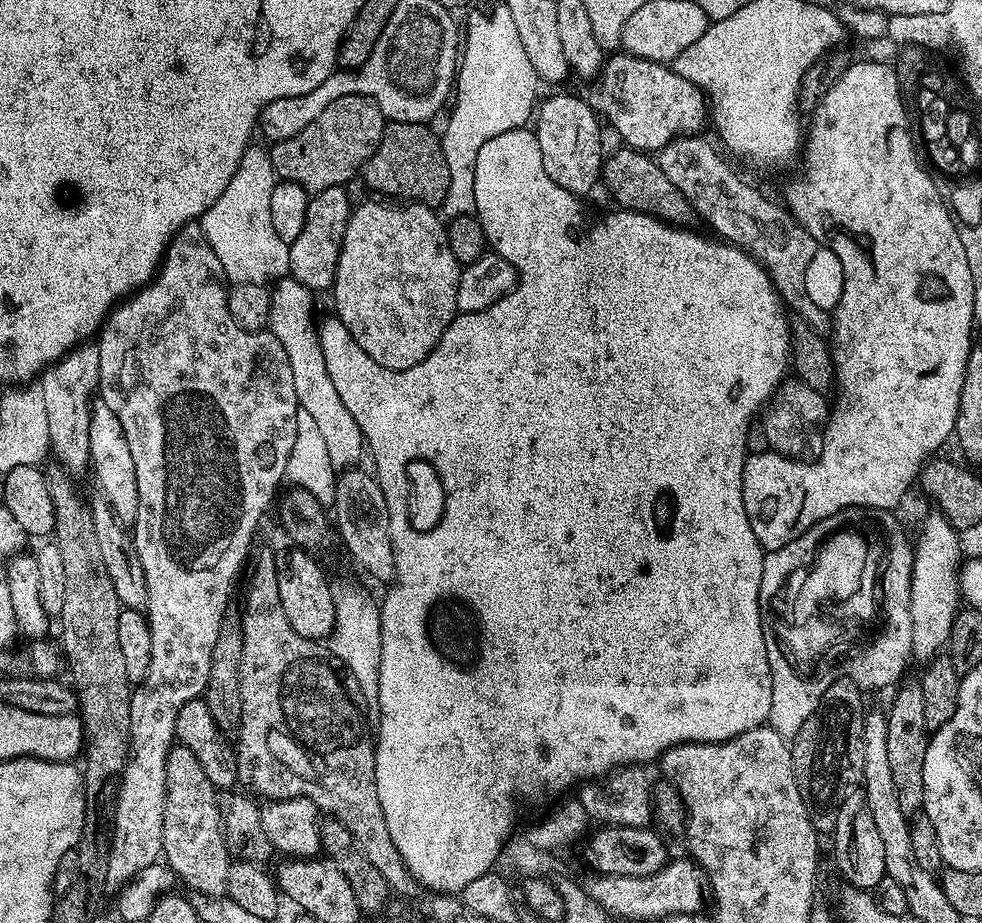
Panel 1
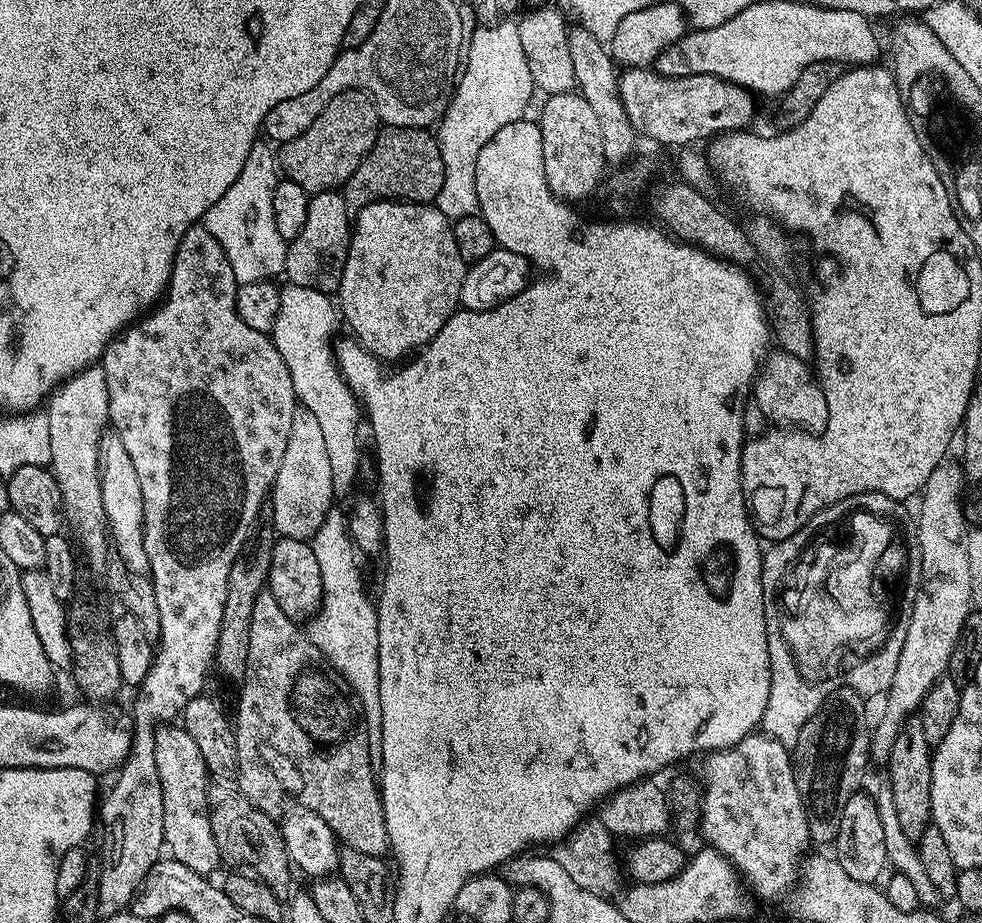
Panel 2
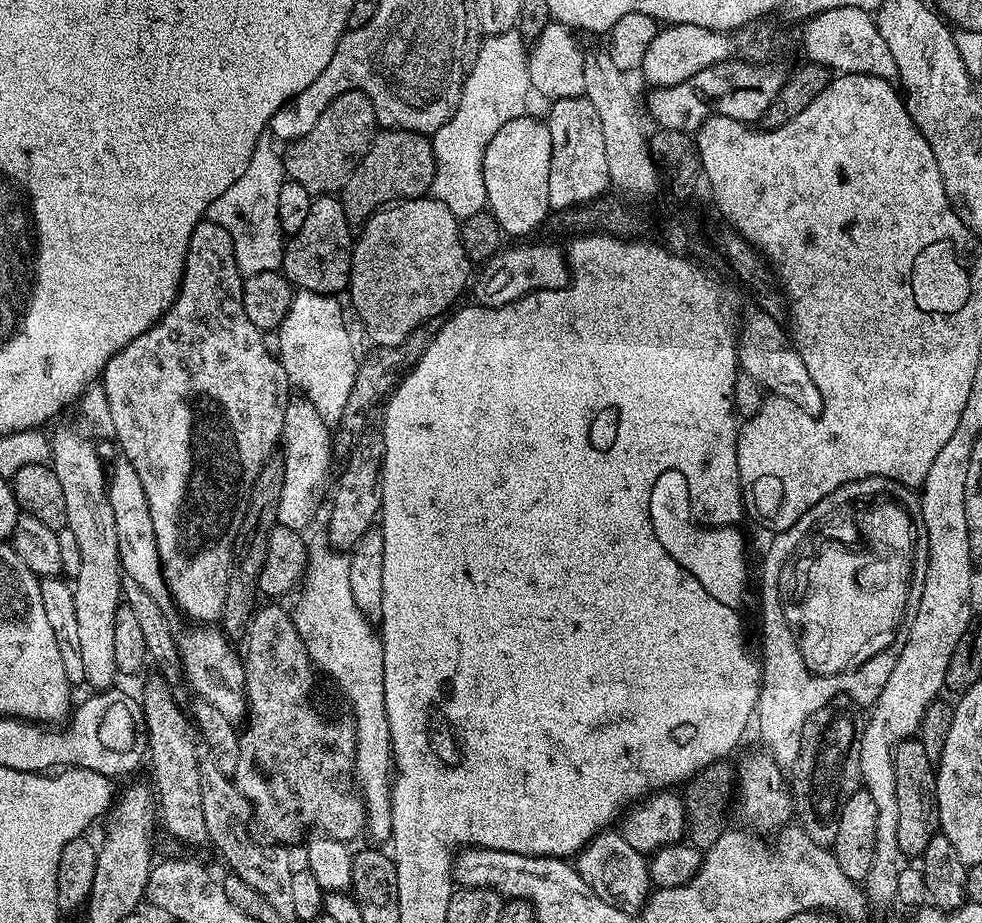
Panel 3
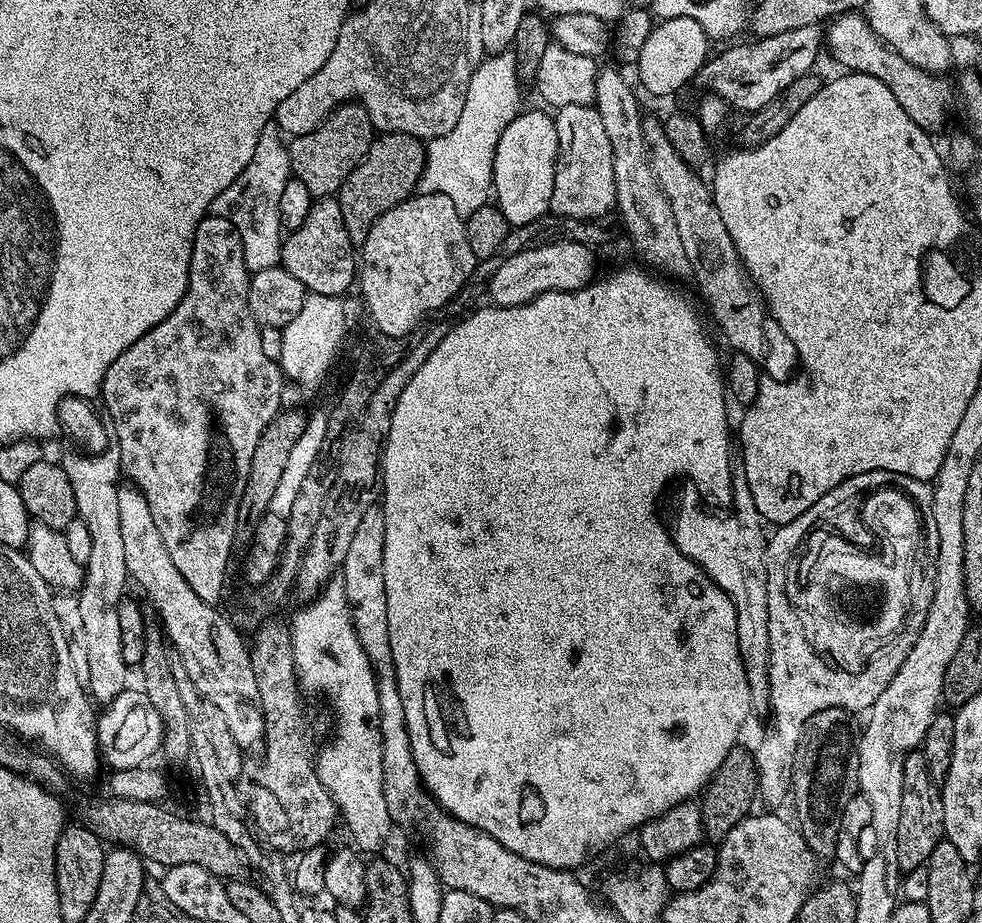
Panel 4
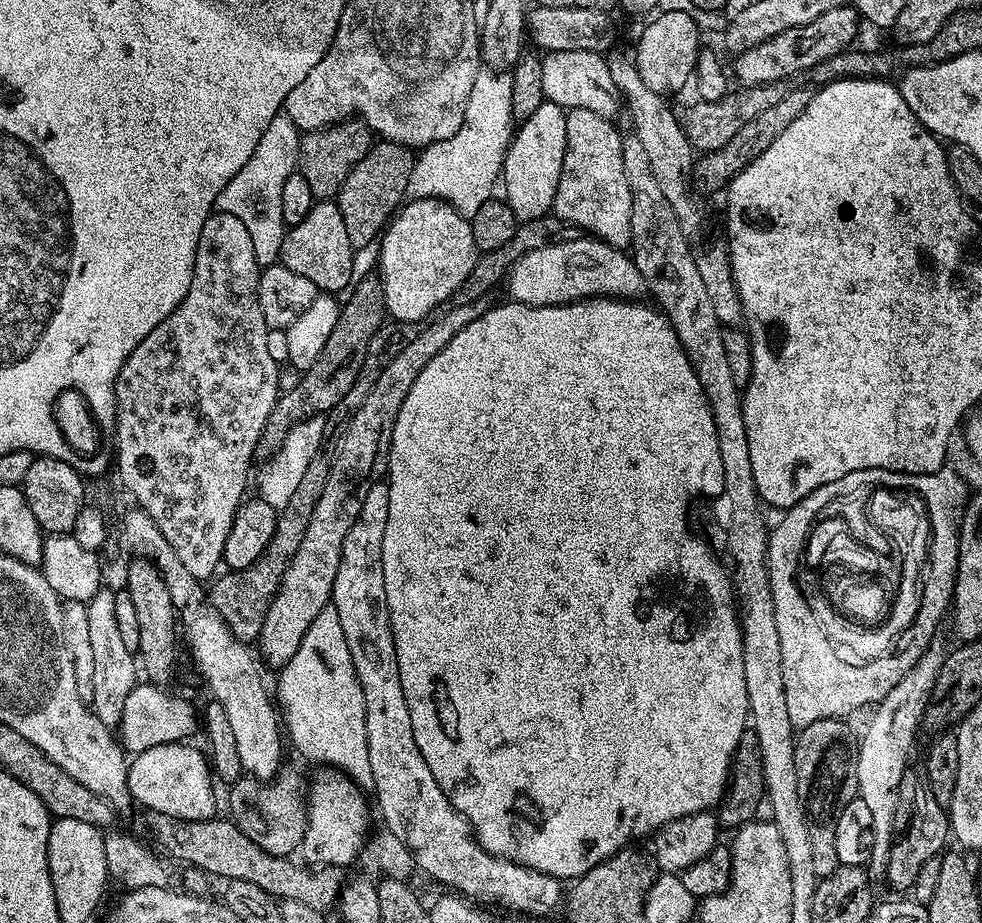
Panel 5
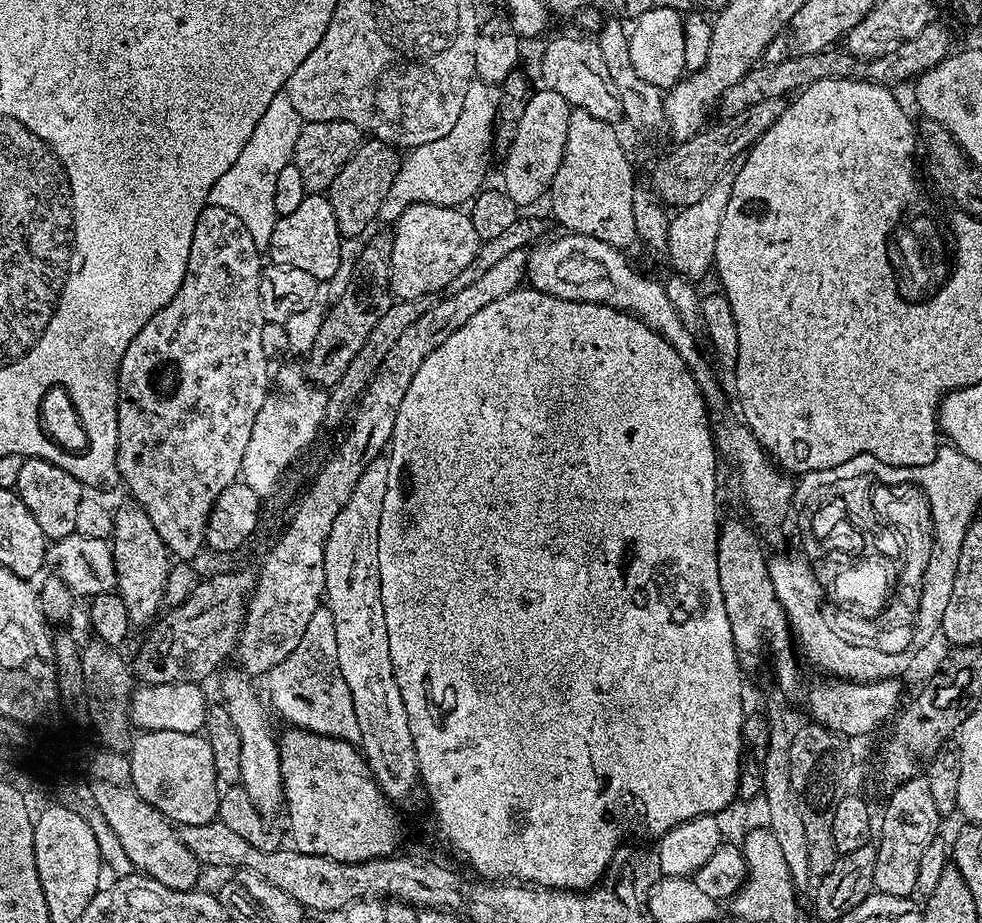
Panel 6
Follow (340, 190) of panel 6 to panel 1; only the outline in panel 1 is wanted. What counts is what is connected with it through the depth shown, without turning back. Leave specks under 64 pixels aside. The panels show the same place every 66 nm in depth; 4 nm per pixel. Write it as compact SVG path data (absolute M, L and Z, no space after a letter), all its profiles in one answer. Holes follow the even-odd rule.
M395 122L385 127L384 137L380 140L378 150L374 150L372 157L364 163L362 180L372 192L377 192L380 198L396 198L401 196L401 201L415 202L429 206L443 205L446 194L450 190L450 166L446 166L446 154L441 137L436 136L428 129L427 123L415 124L414 122Z

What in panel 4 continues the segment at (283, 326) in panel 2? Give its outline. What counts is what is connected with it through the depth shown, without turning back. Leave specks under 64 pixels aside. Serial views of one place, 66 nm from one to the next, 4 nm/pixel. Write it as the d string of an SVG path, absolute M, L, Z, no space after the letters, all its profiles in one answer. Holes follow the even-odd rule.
M305 295L302 310L282 330L282 358L278 363L289 381L307 386L320 384L327 378L328 371L336 364L336 355L344 344L344 331L348 328L344 302L339 296Z

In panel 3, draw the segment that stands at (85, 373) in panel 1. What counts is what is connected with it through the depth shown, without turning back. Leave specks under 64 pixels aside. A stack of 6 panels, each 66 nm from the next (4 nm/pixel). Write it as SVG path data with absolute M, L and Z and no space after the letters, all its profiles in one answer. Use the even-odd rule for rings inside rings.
M95 383L88 387L78 400L78 412L83 418L60 425L51 433L52 458L50 467L54 470L61 483L62 494L65 495L66 516L68 528L75 535L78 542L81 565L79 572L74 578L72 589L75 604L75 617L78 619L78 642L82 653L82 664L86 684L90 684L93 691L109 691L118 680L117 664L114 660L114 614L122 603L122 579L123 569L120 566L120 555L118 554L118 534L115 529L114 510L111 509L106 466L102 464L96 454L96 448L90 440L95 426L100 426L102 435L113 439L116 435L113 419L110 413L110 404L106 399L105 390L101 383Z

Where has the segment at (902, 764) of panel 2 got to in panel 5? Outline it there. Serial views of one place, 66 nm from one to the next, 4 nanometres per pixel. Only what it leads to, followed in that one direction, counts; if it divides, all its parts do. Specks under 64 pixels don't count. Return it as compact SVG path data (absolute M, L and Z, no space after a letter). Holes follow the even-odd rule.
M915 770L909 771L900 784L892 830L892 845L886 862L884 880L896 891L893 893L904 894L915 886L922 866L930 858L941 855L946 848L944 843L950 840L950 825L945 805L936 801L925 777L921 773L919 776Z

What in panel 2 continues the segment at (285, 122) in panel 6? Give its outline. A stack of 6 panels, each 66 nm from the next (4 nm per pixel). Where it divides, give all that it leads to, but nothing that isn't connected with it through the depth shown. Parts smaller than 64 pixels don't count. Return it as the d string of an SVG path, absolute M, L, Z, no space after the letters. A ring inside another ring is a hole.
M258 142L242 166L242 174L234 178L234 186L206 210L202 221L206 230L218 238L226 258L230 258L230 270L234 270L237 285L246 282L275 281L284 276L287 243L274 226L274 190L278 183L278 156L273 145Z

